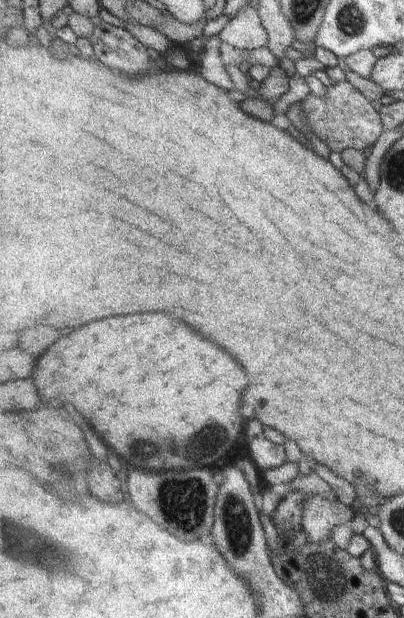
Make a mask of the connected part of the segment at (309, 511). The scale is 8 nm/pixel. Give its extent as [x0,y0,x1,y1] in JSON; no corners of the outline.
[302,494,357,543]

